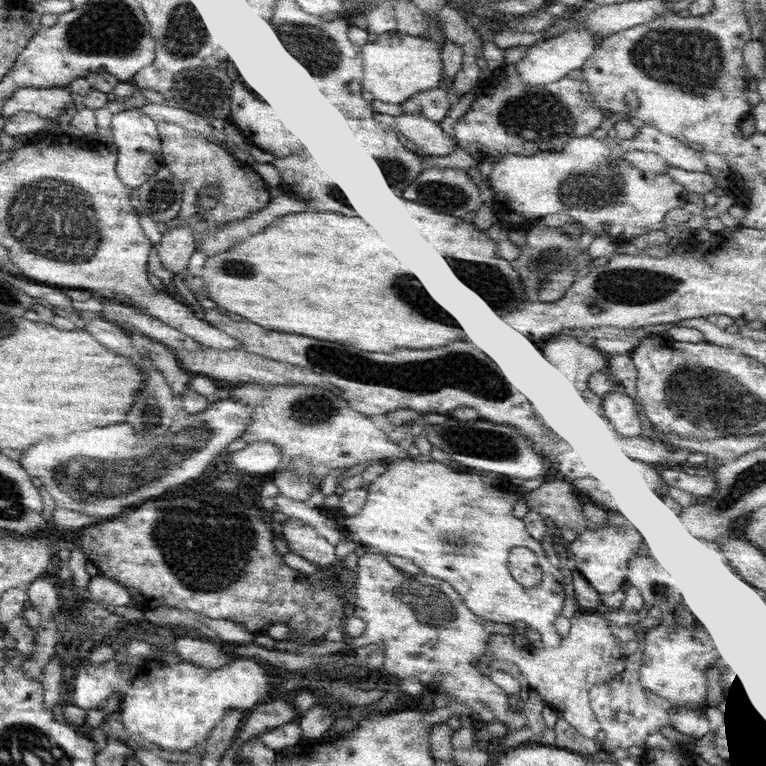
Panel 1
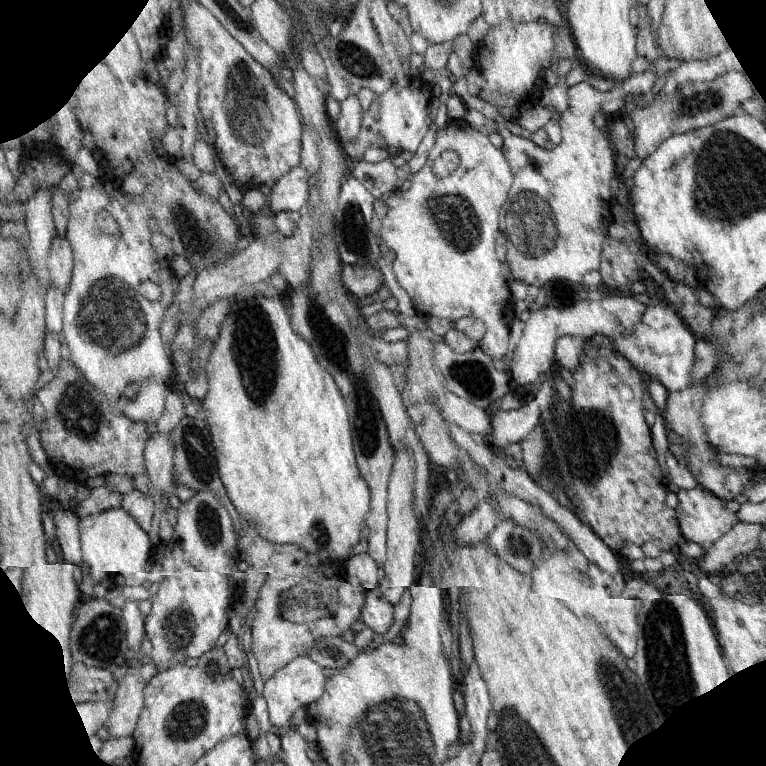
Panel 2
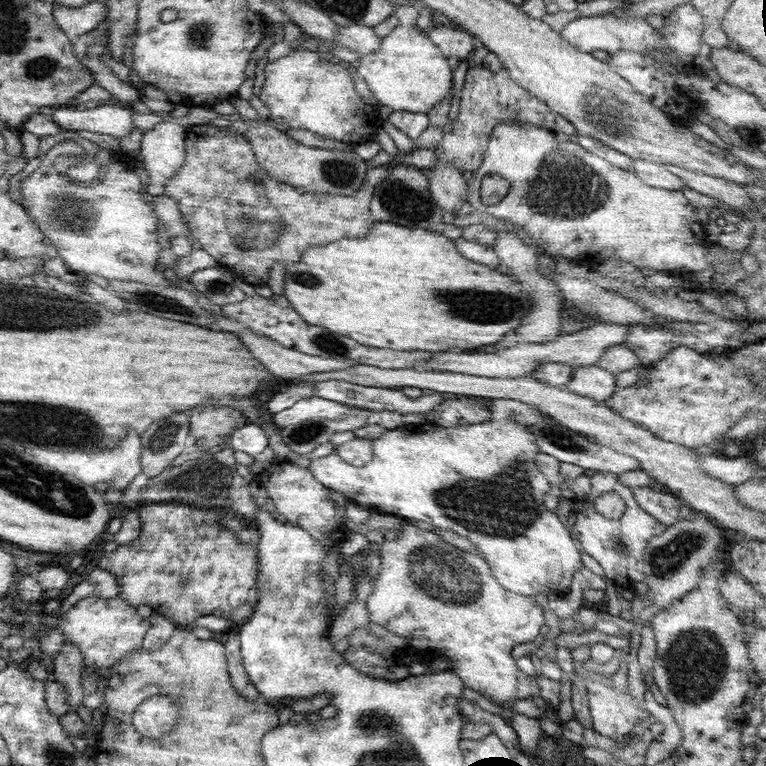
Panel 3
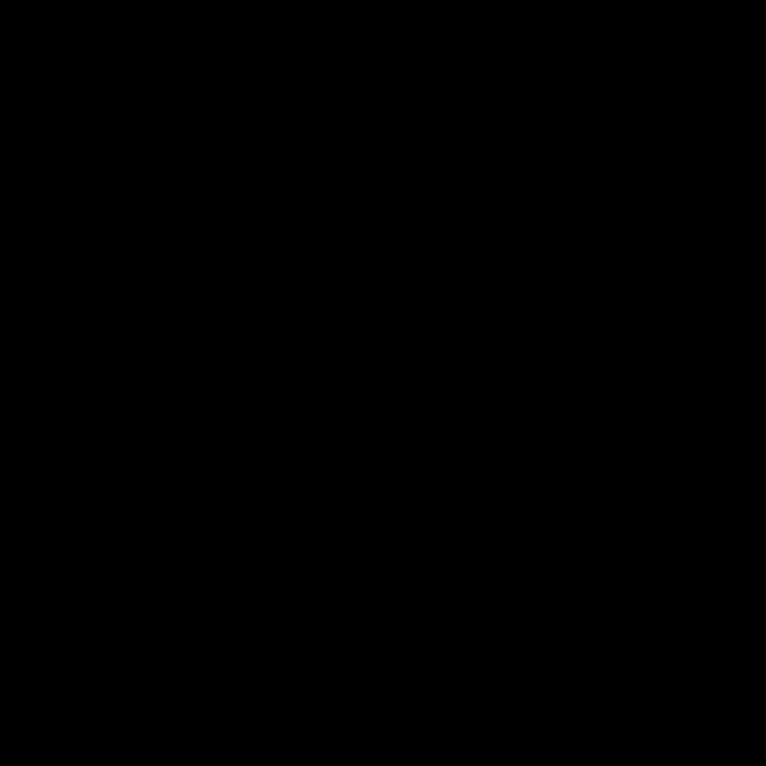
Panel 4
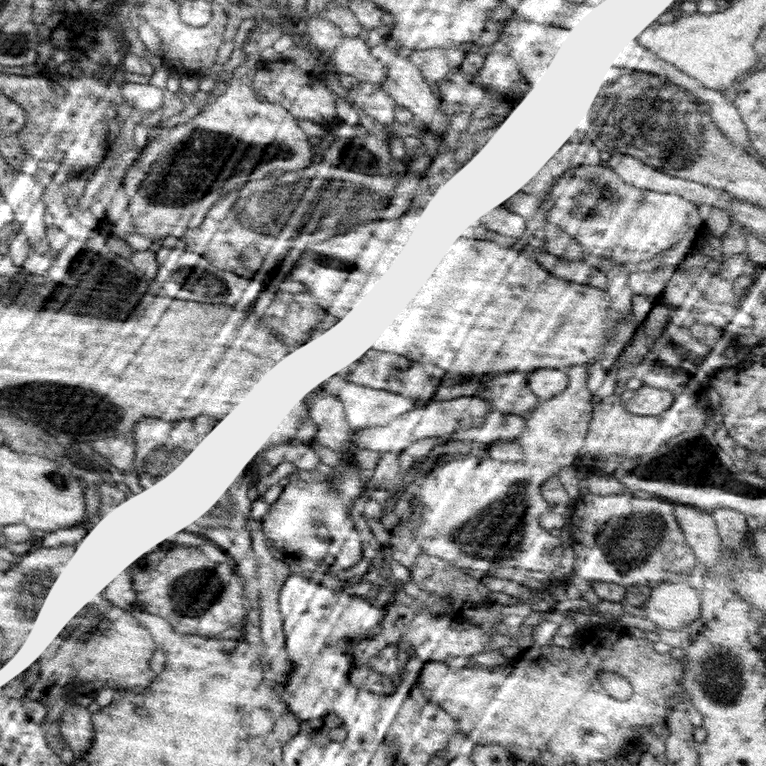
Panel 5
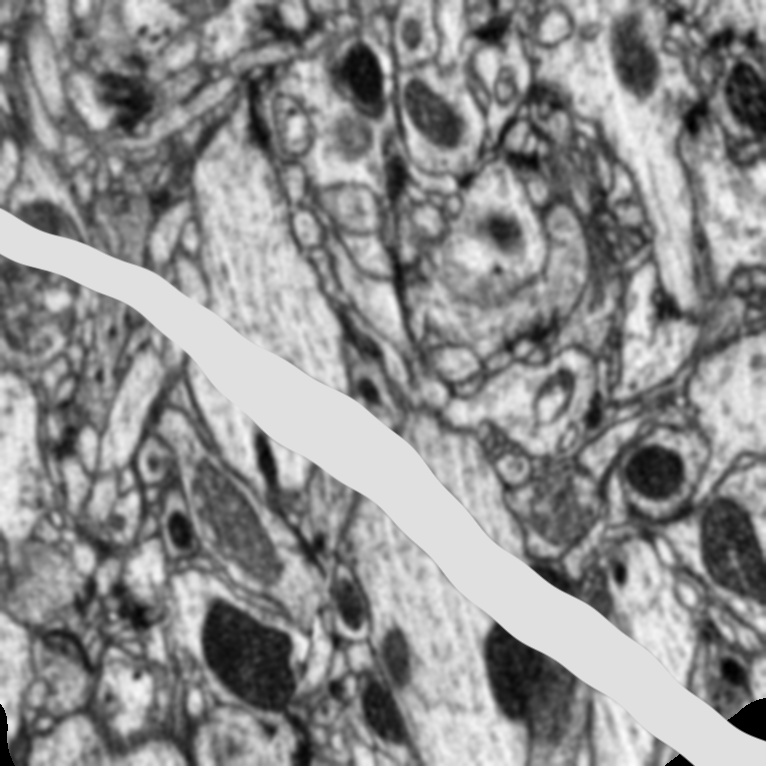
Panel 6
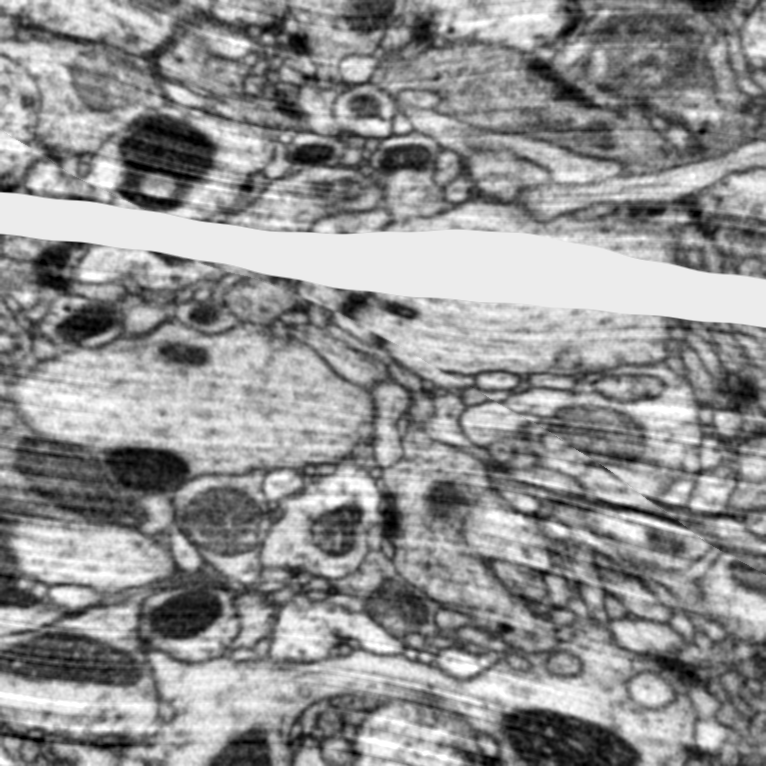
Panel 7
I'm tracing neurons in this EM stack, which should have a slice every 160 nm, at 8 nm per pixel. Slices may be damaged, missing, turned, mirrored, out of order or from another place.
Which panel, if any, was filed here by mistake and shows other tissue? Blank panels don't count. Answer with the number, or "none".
none

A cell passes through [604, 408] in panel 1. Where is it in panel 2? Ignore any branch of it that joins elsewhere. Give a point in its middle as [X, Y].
[291, 192]

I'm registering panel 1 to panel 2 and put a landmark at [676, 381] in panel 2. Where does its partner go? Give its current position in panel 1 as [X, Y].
[227, 668]

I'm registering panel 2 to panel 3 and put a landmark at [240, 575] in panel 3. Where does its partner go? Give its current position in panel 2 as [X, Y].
[611, 401]

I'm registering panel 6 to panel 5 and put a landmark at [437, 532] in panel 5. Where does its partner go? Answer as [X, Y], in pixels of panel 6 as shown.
[526, 291]

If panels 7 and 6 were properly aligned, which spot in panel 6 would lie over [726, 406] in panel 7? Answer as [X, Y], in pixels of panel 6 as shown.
[277, 29]

